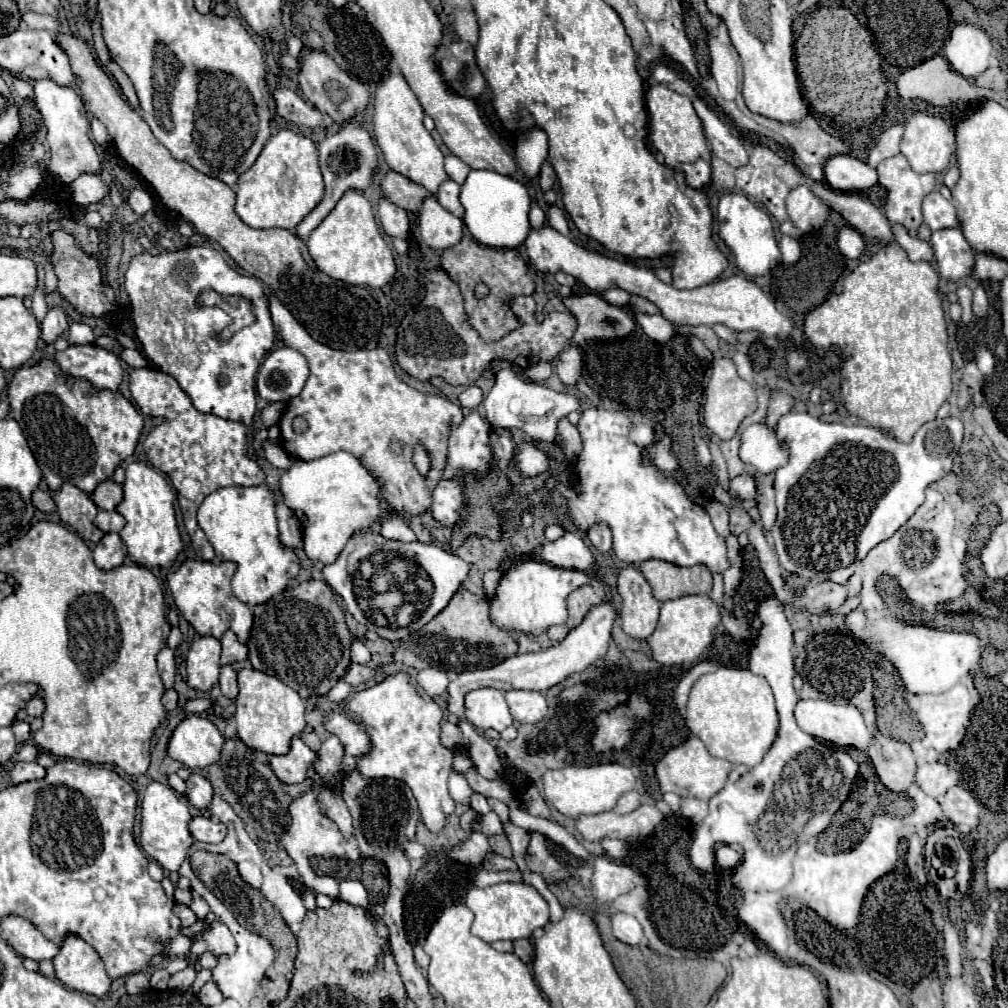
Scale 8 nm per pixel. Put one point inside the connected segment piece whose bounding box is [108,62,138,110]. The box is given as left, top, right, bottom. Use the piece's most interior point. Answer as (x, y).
(123, 81)

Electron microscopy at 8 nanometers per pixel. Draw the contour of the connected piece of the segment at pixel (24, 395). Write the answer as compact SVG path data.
M42 360L40 364L16 370L8 384L8 402L10 418L20 424L28 446L38 460L42 476L52 492L58 492L64 482L70 482L82 488L82 492L92 494L100 482L112 478L114 468L124 458L134 454L144 426L140 412L124 396L114 396L110 390L96 390L86 380L66 380L52 360Z

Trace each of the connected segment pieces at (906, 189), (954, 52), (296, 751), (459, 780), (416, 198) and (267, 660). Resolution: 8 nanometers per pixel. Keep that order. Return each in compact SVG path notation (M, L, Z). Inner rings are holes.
M896 154L884 162L878 164L878 176L880 176L880 184L888 190L888 202L886 202L886 218L894 220L906 228L910 228L910 232L914 232L916 236L916 228L922 224L922 210L920 204L924 200L926 194L930 194L936 186L936 176L932 172L928 174L916 174L908 160L902 154Z
M956 24L944 44L944 56L964 78L976 78L990 66L992 42L982 28Z
M294 736L288 754L270 756L270 768L282 784L302 784L306 780L306 768L314 760L316 752L312 752L300 736Z
M452 770L452 774L450 774L450 796L460 804L470 804L472 794L474 794L474 790L470 788L468 780L462 774L458 774L456 770Z
M388 170L382 178L382 194L396 206L408 212L418 212L418 204L422 202L422 196L428 196L430 192L420 184L414 184L412 180L408 180L406 176L394 170Z
M308 580L252 608L254 628L246 642L250 664L280 678L304 700L328 694L350 666L350 630L332 588L324 580Z

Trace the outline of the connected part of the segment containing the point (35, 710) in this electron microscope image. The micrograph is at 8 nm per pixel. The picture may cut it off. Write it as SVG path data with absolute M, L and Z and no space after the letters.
M34 696L34 698L26 704L28 716L42 716L42 714L44 714L44 708L46 708L46 704L44 704L44 700L42 700L40 696Z

